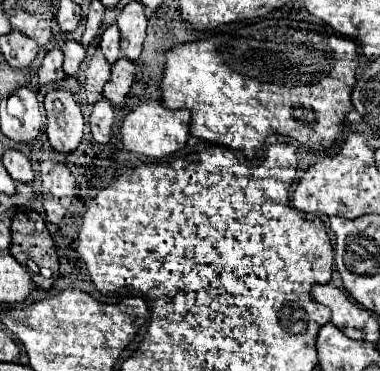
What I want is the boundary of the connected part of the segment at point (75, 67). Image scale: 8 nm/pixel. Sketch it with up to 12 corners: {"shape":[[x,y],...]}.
{"shape":[[67,40],[61,50],[67,76],[77,76],[85,48]]}

